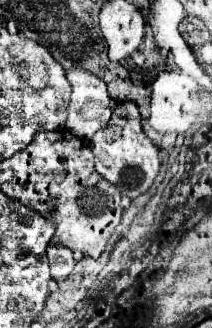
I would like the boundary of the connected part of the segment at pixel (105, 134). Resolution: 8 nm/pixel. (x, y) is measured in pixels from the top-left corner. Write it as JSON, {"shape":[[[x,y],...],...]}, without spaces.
{"shape":[[[131,100],[117,102],[109,122],[95,132],[95,136],[89,142],[93,154],[95,154],[95,168],[97,172],[111,184],[119,188],[121,194],[129,198],[137,198],[147,192],[147,188],[153,184],[155,176],[159,174],[159,148],[147,138],[147,134],[141,128],[141,116],[139,108]]]}

